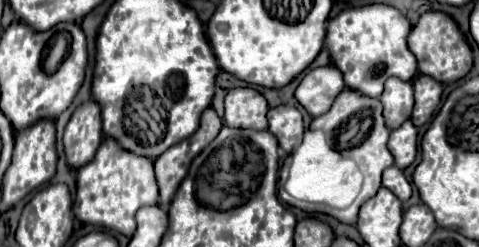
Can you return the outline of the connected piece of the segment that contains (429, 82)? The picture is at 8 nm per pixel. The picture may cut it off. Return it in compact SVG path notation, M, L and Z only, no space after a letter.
M418 75L412 81L412 85L414 85L414 99L416 99L412 111L412 123L420 127L432 119L442 97L442 85L430 75Z

